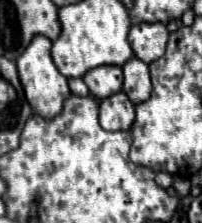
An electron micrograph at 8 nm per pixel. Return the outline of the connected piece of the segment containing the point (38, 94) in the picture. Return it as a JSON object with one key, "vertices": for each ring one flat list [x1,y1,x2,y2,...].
{"vertices":[[37,35,31,45,23,51,23,55,17,59,17,69,19,69,19,79,21,85,25,89,25,97,33,109,33,113,41,115,43,119,53,119,61,113,63,101,71,95,69,85,67,85,67,77,63,77,53,59,51,59,51,41,45,39,43,35]]}

